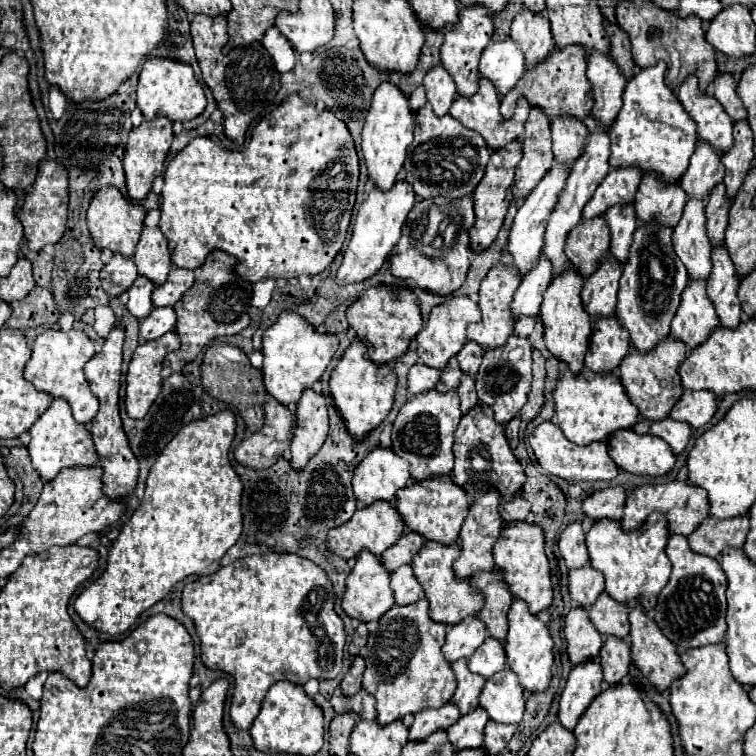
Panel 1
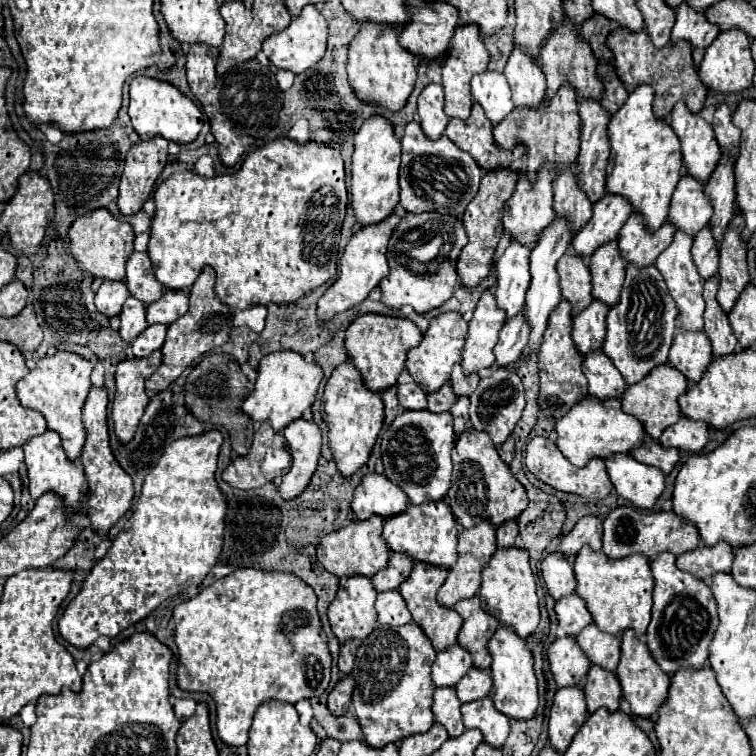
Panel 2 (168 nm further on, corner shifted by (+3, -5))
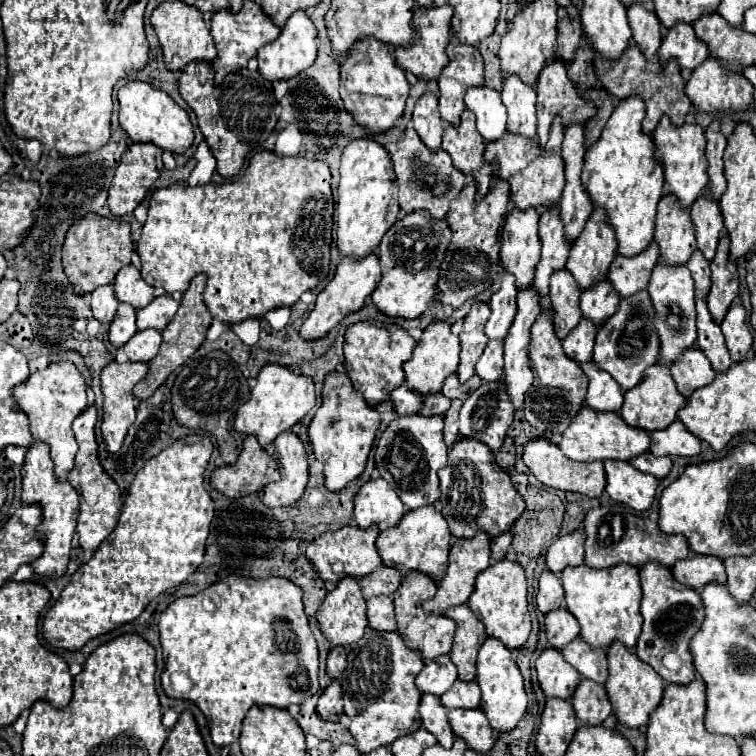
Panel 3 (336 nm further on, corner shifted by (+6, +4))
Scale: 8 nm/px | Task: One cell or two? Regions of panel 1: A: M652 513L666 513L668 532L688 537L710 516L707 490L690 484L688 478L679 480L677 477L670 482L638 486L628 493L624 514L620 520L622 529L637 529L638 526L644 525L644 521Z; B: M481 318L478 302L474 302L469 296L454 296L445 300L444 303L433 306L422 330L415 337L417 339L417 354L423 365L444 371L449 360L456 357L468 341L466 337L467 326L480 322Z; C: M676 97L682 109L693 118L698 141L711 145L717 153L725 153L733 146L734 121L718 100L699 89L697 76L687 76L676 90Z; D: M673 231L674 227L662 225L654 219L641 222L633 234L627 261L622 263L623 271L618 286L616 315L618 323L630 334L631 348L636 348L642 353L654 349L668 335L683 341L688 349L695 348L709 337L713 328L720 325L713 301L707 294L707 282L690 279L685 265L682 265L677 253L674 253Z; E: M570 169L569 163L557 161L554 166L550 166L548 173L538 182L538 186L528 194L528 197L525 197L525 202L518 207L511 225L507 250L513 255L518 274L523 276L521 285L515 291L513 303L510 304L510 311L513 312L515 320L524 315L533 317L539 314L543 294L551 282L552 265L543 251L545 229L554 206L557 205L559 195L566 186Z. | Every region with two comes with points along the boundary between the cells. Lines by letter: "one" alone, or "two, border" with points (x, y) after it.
A: one
B: one
C: one
D: two, border (690, 279), (682, 290), (680, 302), (670, 321), (670, 334)
E: two, border (542, 250), (532, 268), (522, 275)

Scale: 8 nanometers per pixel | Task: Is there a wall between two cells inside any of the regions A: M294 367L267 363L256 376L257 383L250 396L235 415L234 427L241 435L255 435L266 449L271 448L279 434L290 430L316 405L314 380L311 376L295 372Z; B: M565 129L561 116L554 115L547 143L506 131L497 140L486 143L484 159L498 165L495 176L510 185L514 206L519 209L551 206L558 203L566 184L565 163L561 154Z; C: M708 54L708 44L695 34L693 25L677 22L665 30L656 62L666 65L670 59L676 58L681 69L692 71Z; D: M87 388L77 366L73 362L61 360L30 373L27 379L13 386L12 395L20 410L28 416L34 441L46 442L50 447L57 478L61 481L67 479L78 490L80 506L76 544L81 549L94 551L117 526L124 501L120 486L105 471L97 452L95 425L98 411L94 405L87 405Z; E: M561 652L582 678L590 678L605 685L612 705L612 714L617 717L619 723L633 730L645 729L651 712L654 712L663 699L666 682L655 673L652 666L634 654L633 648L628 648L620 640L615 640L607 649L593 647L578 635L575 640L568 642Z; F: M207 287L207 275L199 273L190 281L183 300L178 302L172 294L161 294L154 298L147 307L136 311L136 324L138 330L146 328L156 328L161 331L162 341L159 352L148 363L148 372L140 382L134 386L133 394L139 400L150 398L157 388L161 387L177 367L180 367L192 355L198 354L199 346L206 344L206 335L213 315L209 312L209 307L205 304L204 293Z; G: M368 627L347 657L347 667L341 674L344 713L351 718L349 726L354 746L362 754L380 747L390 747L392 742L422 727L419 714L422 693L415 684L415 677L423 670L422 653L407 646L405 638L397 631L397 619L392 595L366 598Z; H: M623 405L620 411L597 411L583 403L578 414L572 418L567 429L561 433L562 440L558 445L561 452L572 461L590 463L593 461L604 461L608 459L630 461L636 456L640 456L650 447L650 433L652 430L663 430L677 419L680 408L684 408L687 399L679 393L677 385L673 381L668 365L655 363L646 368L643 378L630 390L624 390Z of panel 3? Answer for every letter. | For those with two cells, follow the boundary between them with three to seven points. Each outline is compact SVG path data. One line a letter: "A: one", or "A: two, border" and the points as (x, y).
A: one
B: one
C: one
D: two, border (87, 405), (72, 421), (71, 428), (78, 449), (67, 478)
E: two, border (605, 649), (608, 673), (604, 684)
F: two, border (180, 302), (176, 312), (161, 331)
G: two, border (368, 627), (380, 630), (395, 629)
H: two, border (617, 413), (626, 423), (641, 427), (649, 433)

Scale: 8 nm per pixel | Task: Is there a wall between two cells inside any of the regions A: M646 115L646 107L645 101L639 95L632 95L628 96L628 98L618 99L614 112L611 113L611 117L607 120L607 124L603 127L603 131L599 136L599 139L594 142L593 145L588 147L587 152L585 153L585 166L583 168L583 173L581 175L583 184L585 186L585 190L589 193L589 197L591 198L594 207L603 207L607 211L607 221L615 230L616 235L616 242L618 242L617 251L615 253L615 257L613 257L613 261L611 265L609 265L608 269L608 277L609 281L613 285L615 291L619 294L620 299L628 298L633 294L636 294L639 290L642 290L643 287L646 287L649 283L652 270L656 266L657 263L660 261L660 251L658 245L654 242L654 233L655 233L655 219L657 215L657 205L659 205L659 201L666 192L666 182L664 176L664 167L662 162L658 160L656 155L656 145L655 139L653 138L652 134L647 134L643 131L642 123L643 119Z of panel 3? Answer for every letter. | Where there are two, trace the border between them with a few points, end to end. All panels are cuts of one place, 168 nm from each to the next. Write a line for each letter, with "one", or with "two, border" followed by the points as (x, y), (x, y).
A: two, border (653, 240), (641, 251), (632, 255), (625, 255), (617, 251)

